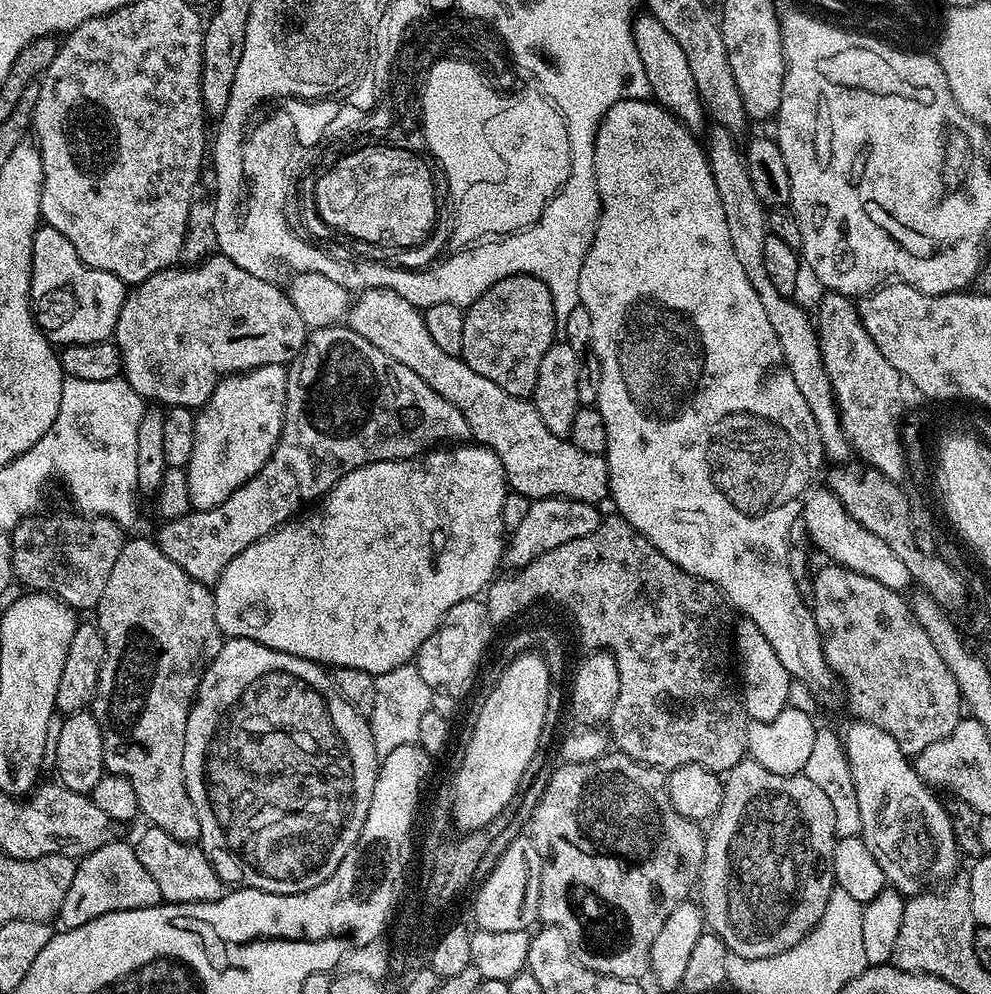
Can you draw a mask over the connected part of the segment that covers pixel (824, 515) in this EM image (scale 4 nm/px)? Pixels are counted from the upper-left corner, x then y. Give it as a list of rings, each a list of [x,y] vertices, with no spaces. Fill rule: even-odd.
[[[820,486],[817,492],[809,491],[803,501],[802,528],[804,524],[809,538],[828,555],[831,561],[866,578],[874,578],[874,582],[882,582],[882,586],[890,586],[898,593],[903,593],[904,587],[913,583],[910,570],[906,570],[902,558],[898,558],[898,554],[894,554],[894,550],[890,550],[890,546],[886,546],[886,542],[882,542],[878,534],[870,534],[866,526],[858,523],[828,487]]]

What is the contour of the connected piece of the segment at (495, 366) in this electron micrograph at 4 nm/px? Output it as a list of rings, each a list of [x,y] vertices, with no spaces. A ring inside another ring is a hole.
[[[511,276],[502,278],[502,282],[494,282],[494,286],[490,286],[490,290],[486,290],[486,294],[482,294],[482,298],[478,298],[473,304],[468,305],[462,322],[462,350],[459,357],[466,362],[466,366],[470,366],[470,370],[474,370],[474,374],[482,374],[482,378],[490,378],[490,382],[494,382],[494,386],[502,386],[502,390],[506,390],[506,394],[528,398],[531,397],[534,382],[538,378],[538,366],[542,363],[546,350],[550,350],[550,346],[557,343],[557,340],[558,321],[554,314],[554,298],[550,298],[550,290],[546,286],[546,282],[533,276]]]

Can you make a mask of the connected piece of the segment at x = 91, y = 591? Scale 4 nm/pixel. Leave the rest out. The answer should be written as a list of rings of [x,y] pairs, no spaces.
[[[33,514],[11,529],[12,575],[34,592],[49,592],[74,610],[95,609],[106,578],[126,539],[125,529],[108,516],[44,516]]]

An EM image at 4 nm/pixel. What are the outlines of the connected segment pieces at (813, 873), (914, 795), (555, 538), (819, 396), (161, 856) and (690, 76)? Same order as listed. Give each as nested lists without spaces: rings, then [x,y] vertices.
[[[751,758],[740,760],[738,766],[723,777],[723,782],[722,806],[718,806],[706,828],[698,903],[705,925],[726,942],[731,955],[747,960],[770,958],[805,940],[822,918],[826,902],[830,902],[837,841],[834,808],[810,778],[802,774],[774,774]]]
[[[852,722],[842,732],[844,752],[848,756],[848,765],[852,781],[856,787],[858,811],[861,814],[861,832],[865,846],[874,854],[878,866],[882,866],[885,881],[905,898],[919,896],[920,893],[935,889],[957,875],[962,855],[956,847],[954,830],[945,801],[933,789],[925,784],[916,773],[909,757],[894,742],[889,732],[884,732],[877,724]]]
[[[547,496],[541,500],[532,500],[530,510],[526,510],[526,518],[507,537],[504,545],[502,564],[505,569],[515,570],[526,567],[534,558],[554,550],[554,546],[562,546],[574,538],[582,538],[594,530],[598,530],[602,519],[601,509],[590,502],[571,500],[569,496]]]
[[[709,127],[706,151],[708,165],[714,174],[714,186],[718,186],[718,194],[722,198],[722,211],[726,214],[726,226],[730,230],[730,242],[734,245],[734,254],[738,262],[742,262],[742,270],[746,270],[746,278],[750,278],[750,286],[758,290],[762,298],[762,307],[766,309],[766,318],[770,318],[770,326],[774,326],[774,334],[778,334],[778,342],[782,346],[784,361],[788,364],[790,374],[794,374],[794,382],[798,390],[802,390],[802,398],[806,398],[806,406],[810,406],[810,414],[814,414],[814,422],[818,422],[818,434],[822,438],[825,457],[832,462],[844,462],[850,456],[850,445],[844,427],[840,424],[840,413],[836,411],[836,402],[832,395],[832,383],[824,369],[824,356],[820,353],[820,338],[813,317],[808,316],[795,303],[795,299],[778,294],[774,282],[766,275],[766,262],[762,262],[762,246],[766,246],[766,238],[770,235],[766,205],[754,194],[754,182],[750,182],[748,168],[744,165],[744,152],[736,145],[737,137],[729,128]]]
[[[145,827],[145,832],[141,834],[140,841],[135,841],[134,847],[138,854],[138,862],[142,862],[142,866],[146,866],[150,878],[154,878],[154,882],[158,885],[161,897],[170,904],[205,904],[206,902],[214,902],[221,900],[226,891],[226,885],[223,880],[218,878],[218,874],[214,870],[212,863],[208,861],[208,855],[204,853],[204,849],[196,844],[187,844],[178,838],[170,838],[170,834],[166,834],[166,830],[161,828]]]
[[[651,14],[643,15],[635,17],[632,37],[638,46],[640,64],[646,66],[649,93],[657,104],[673,112],[690,131],[699,133],[699,128],[705,127],[706,109],[698,90],[698,82],[694,82],[694,73],[690,71],[690,62],[686,62],[686,54],[682,46],[678,46],[678,41],[670,35],[670,30],[666,30],[666,26],[662,26],[662,22],[655,20]]]

